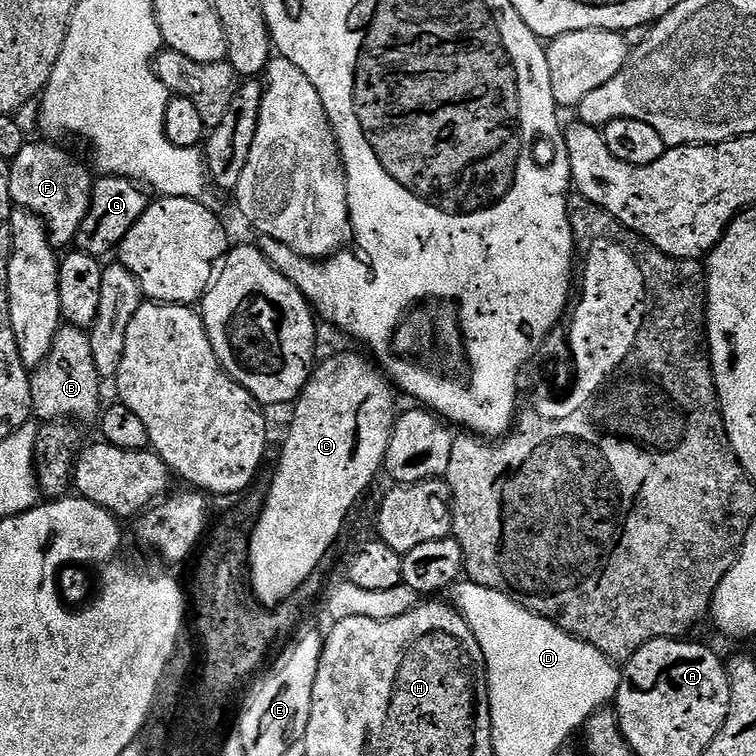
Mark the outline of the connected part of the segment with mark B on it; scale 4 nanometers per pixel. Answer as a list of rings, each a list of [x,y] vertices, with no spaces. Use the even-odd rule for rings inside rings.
[[[64,324],[54,338],[54,346],[50,346],[50,354],[31,373],[31,377],[32,411],[37,421],[95,421],[101,415],[102,378],[94,366],[94,350],[90,350],[90,338],[85,329]]]

